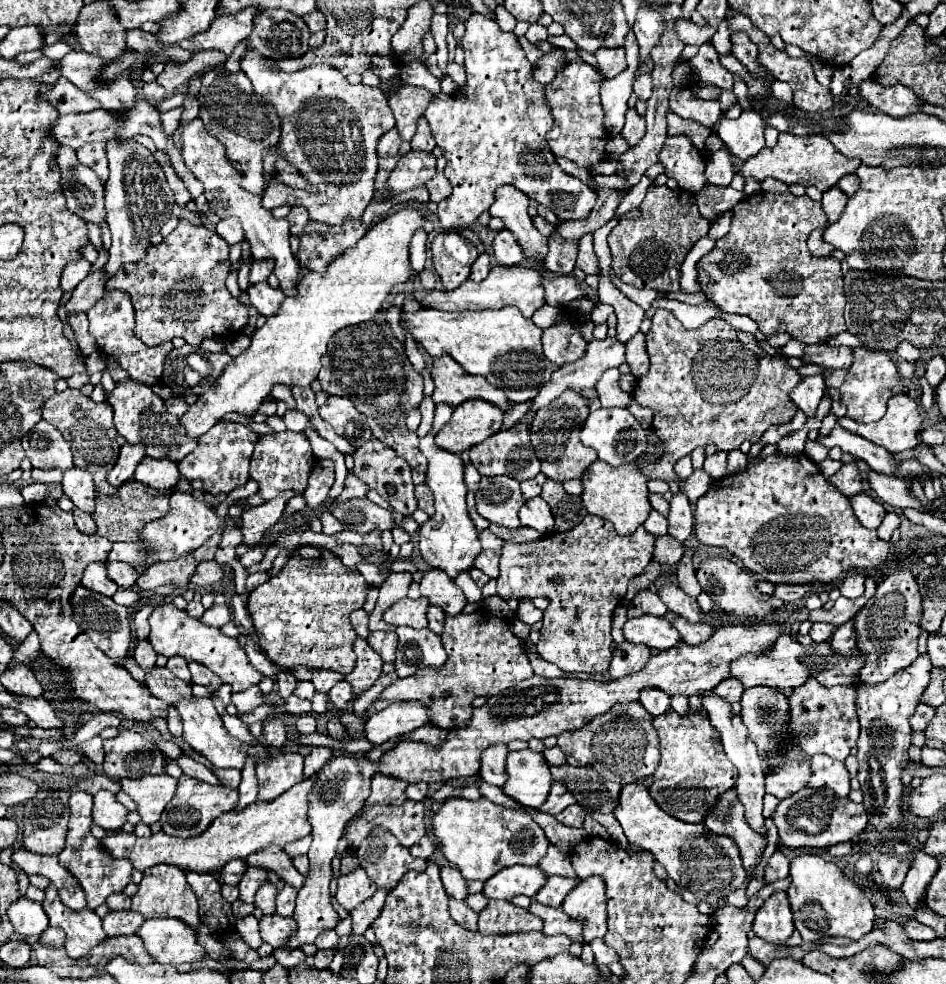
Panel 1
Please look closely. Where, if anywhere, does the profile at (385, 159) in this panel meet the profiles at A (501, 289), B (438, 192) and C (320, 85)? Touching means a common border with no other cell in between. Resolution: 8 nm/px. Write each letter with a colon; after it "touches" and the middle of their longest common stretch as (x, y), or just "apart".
A: apart
B: apart
C: touches (377, 158)

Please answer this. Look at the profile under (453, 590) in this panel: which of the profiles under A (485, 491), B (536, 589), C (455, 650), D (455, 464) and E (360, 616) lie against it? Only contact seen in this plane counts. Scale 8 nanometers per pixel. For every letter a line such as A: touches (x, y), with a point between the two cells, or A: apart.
A: apart
B: apart
C: touches (453, 615)
D: touches (442, 571)
E: apart

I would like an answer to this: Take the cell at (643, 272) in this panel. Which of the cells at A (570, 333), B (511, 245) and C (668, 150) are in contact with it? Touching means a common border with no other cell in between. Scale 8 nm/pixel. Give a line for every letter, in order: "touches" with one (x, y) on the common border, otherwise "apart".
A: apart
B: apart
C: touches (687, 191)

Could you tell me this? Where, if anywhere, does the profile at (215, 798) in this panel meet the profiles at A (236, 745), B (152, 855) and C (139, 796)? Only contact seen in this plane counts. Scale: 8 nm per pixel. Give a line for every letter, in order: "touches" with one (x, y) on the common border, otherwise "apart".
A: apart
B: touches (196, 835)
C: touches (169, 801)

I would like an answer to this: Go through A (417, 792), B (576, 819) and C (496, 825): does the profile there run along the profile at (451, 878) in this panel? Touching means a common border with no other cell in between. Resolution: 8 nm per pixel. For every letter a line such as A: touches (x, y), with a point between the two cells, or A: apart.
A: apart
B: apart
C: touches (459, 872)

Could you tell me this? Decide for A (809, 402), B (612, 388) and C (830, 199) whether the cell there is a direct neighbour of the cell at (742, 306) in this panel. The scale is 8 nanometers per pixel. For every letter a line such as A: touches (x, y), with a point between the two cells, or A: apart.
A: apart
B: apart
C: touches (824, 212)

